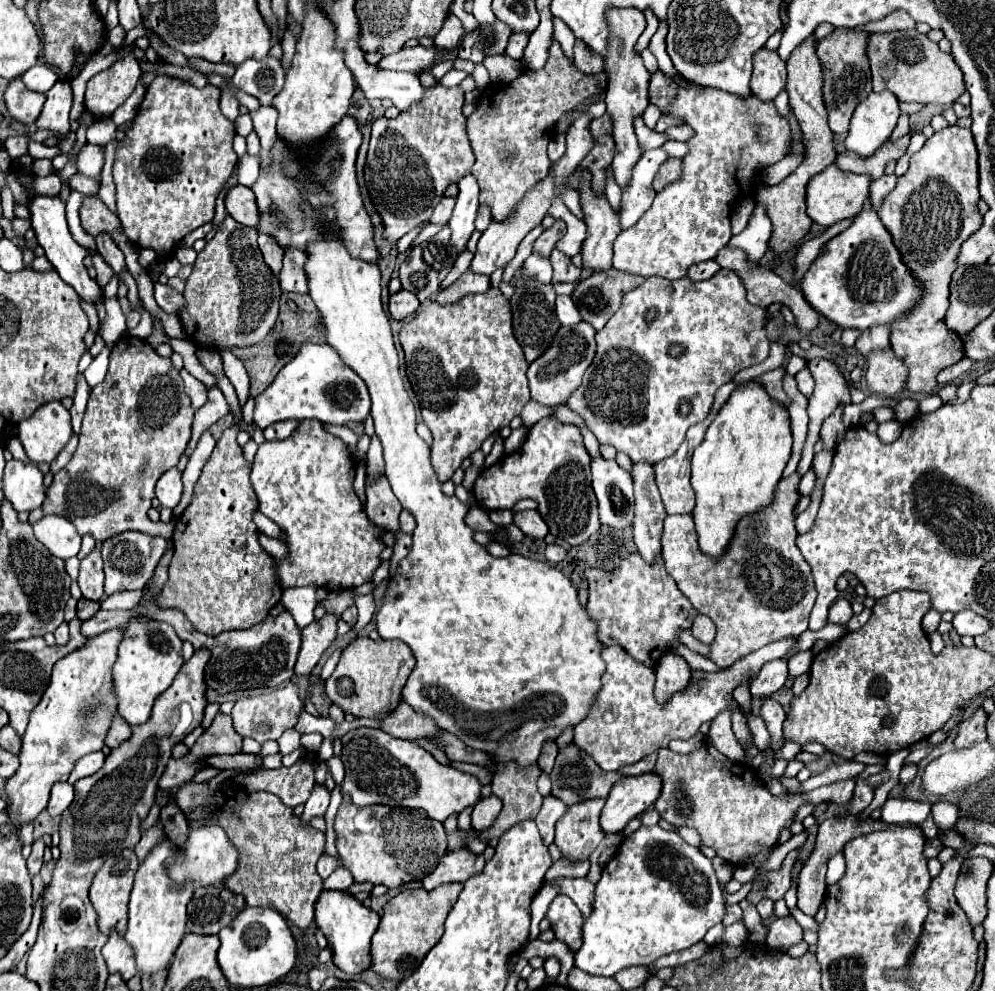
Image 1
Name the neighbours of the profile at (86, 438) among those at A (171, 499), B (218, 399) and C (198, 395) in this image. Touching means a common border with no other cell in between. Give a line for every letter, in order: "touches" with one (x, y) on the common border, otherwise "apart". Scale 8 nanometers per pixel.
A: touches (160, 477)
B: touches (190, 433)
C: touches (185, 391)

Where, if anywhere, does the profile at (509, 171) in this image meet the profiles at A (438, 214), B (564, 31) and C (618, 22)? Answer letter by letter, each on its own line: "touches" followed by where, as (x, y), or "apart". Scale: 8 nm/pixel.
A: apart
B: touches (564, 51)
C: touches (607, 84)

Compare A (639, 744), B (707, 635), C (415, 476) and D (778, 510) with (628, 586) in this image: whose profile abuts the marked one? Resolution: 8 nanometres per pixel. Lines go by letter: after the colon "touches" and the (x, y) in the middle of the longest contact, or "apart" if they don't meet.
A: touches (630, 655)
B: touches (693, 619)
C: touches (595, 626)
D: touches (678, 588)

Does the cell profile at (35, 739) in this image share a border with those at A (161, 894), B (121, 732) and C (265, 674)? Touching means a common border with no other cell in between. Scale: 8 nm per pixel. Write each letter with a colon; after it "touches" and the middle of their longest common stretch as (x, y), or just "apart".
A: apart
B: touches (108, 730)
C: touches (105, 631)

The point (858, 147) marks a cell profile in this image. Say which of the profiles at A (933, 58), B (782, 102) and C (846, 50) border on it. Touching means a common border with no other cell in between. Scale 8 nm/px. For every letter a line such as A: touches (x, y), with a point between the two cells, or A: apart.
A: touches (890, 91)
B: apart
C: touches (854, 111)

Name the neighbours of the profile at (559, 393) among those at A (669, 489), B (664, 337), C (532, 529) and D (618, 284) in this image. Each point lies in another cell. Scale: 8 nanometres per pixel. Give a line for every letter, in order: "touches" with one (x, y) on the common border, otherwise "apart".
A: apart
B: touches (591, 363)
C: apart
D: touches (590, 324)

